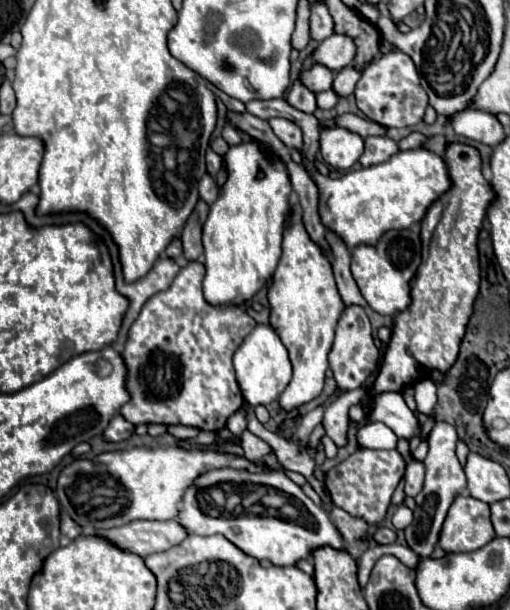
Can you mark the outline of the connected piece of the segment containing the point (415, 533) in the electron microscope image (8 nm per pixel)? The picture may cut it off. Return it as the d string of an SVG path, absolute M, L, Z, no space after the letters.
M436 422L430 436L430 450L424 458L426 466L426 482L420 494L416 496L416 508L414 508L414 522L404 530L404 538L410 550L414 550L418 556L432 556L434 548L438 546L438 536L442 532L442 524L446 520L450 504L466 492L466 476L462 470L462 464L456 458L456 442L458 434L452 424Z

